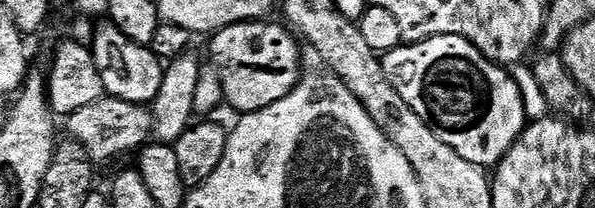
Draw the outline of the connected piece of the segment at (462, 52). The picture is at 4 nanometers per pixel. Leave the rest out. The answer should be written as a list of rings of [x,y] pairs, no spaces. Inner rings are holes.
[[[443,35],[421,43],[404,43],[387,52],[382,62],[398,97],[402,97],[454,153],[474,165],[495,168],[524,132],[524,99],[511,74],[499,63],[491,63],[462,37]]]

